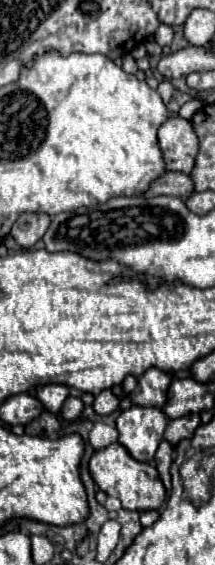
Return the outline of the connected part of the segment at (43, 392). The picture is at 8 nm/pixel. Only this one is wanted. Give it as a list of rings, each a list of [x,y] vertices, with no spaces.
[[[46,384],[46,386],[36,388],[36,396],[46,406],[46,410],[58,414],[64,400],[68,398],[68,386],[64,386],[64,384]]]

